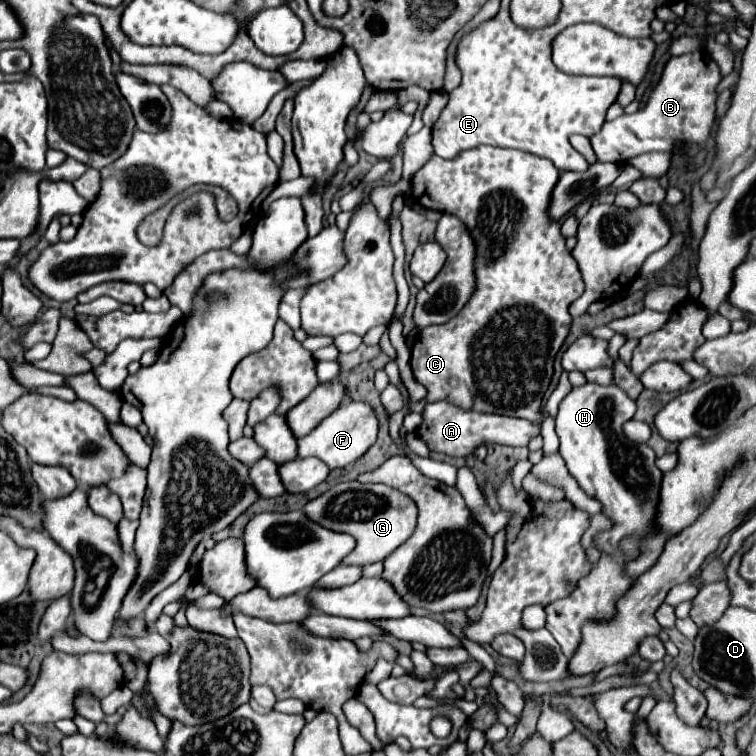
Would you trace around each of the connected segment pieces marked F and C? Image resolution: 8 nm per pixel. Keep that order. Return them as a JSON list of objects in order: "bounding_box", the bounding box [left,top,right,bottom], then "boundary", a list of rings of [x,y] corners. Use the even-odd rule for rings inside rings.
[{"bounding_box":[298,401,378,469],"boundary":[[[344,401],[332,415],[328,415],[316,429],[312,429],[306,437],[298,439],[298,457],[318,457],[330,469],[346,467],[362,457],[368,447],[376,441],[378,419],[370,403],[366,401]]]},{"bounding_box":[410,147,584,419],"boundary":[[[476,147],[458,153],[454,159],[432,155],[412,177],[410,195],[424,209],[458,217],[476,245],[476,285],[464,309],[444,325],[430,325],[416,335],[410,367],[414,377],[428,389],[426,401],[448,401],[462,409],[540,419],[540,401],[550,385],[554,357],[570,333],[568,307],[584,293],[576,259],[566,249],[560,223],[548,217],[552,189],[560,171],[548,159],[532,153],[500,147]]]}]

